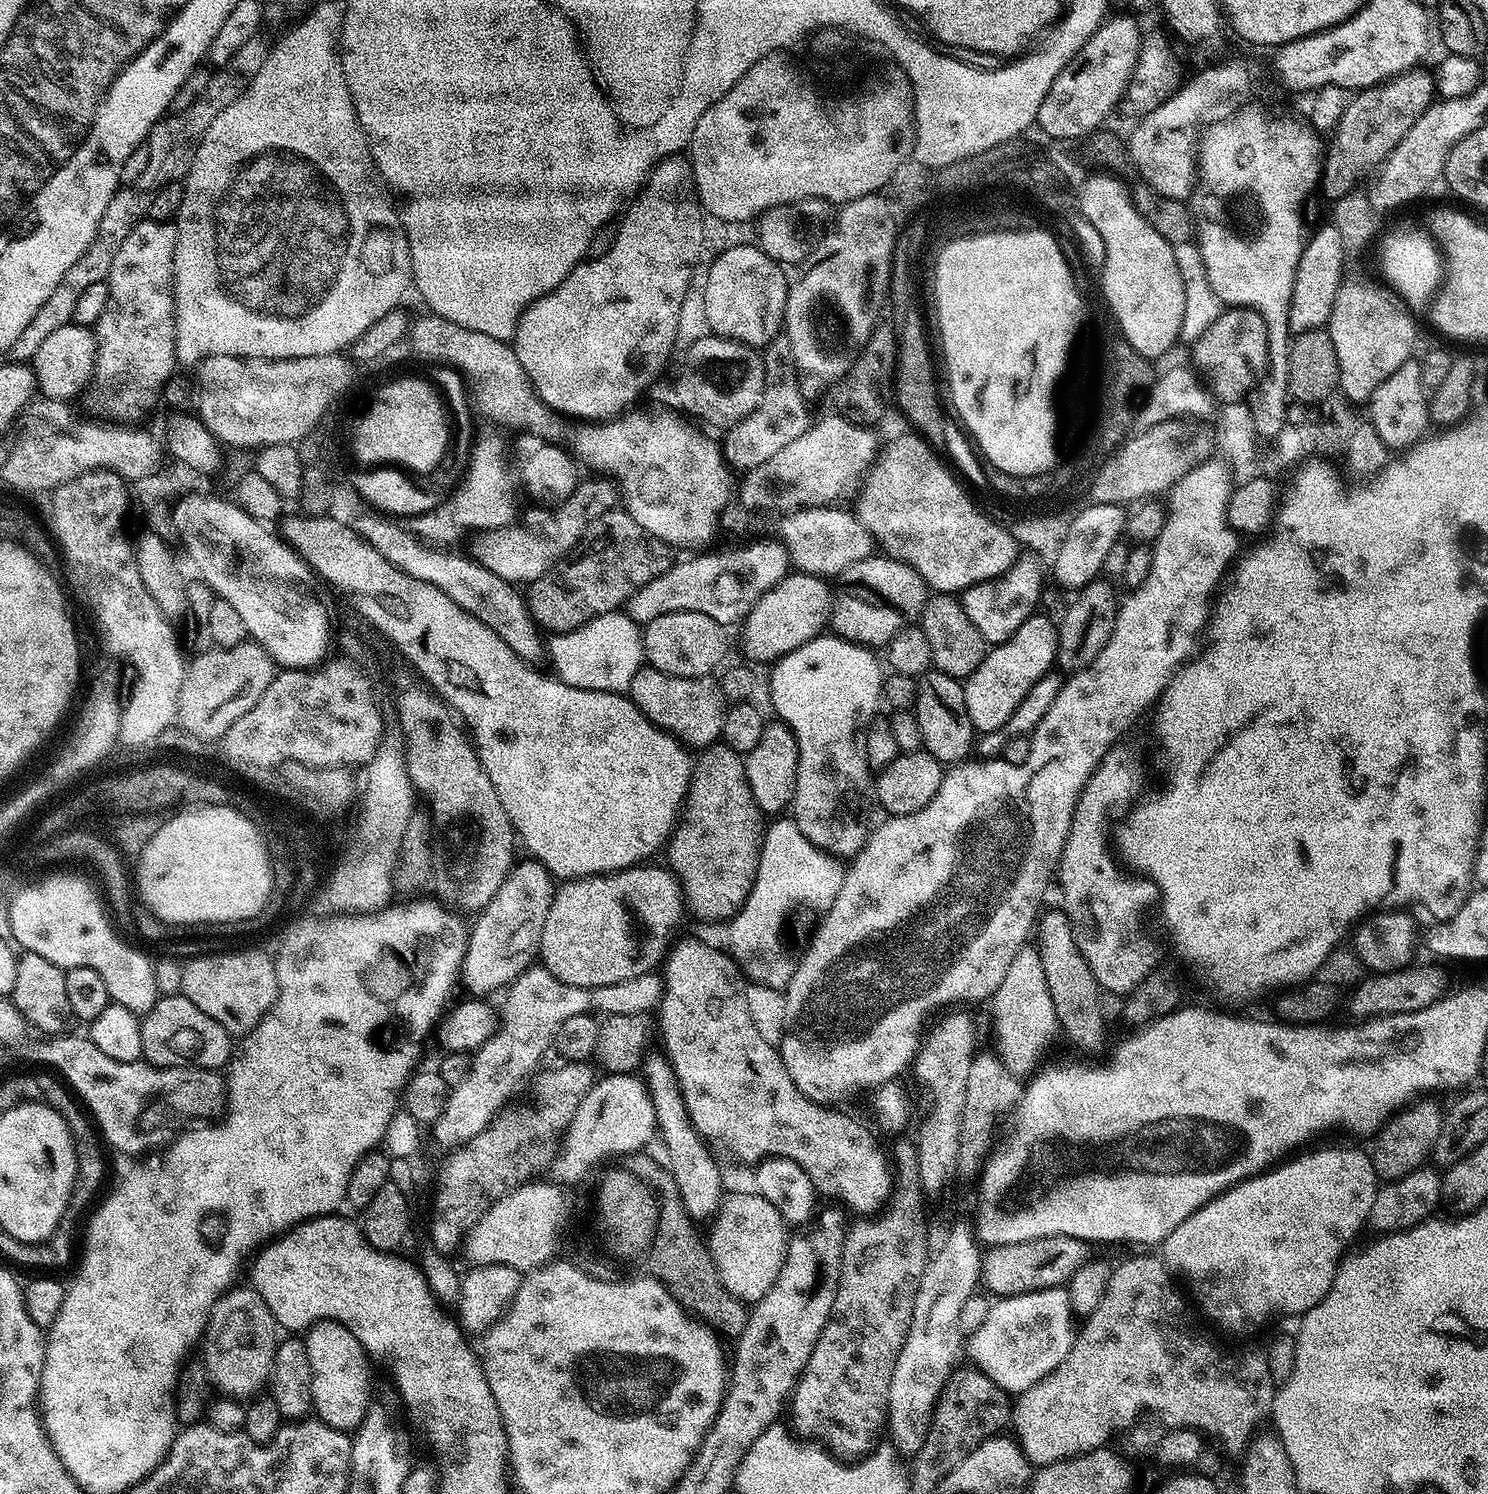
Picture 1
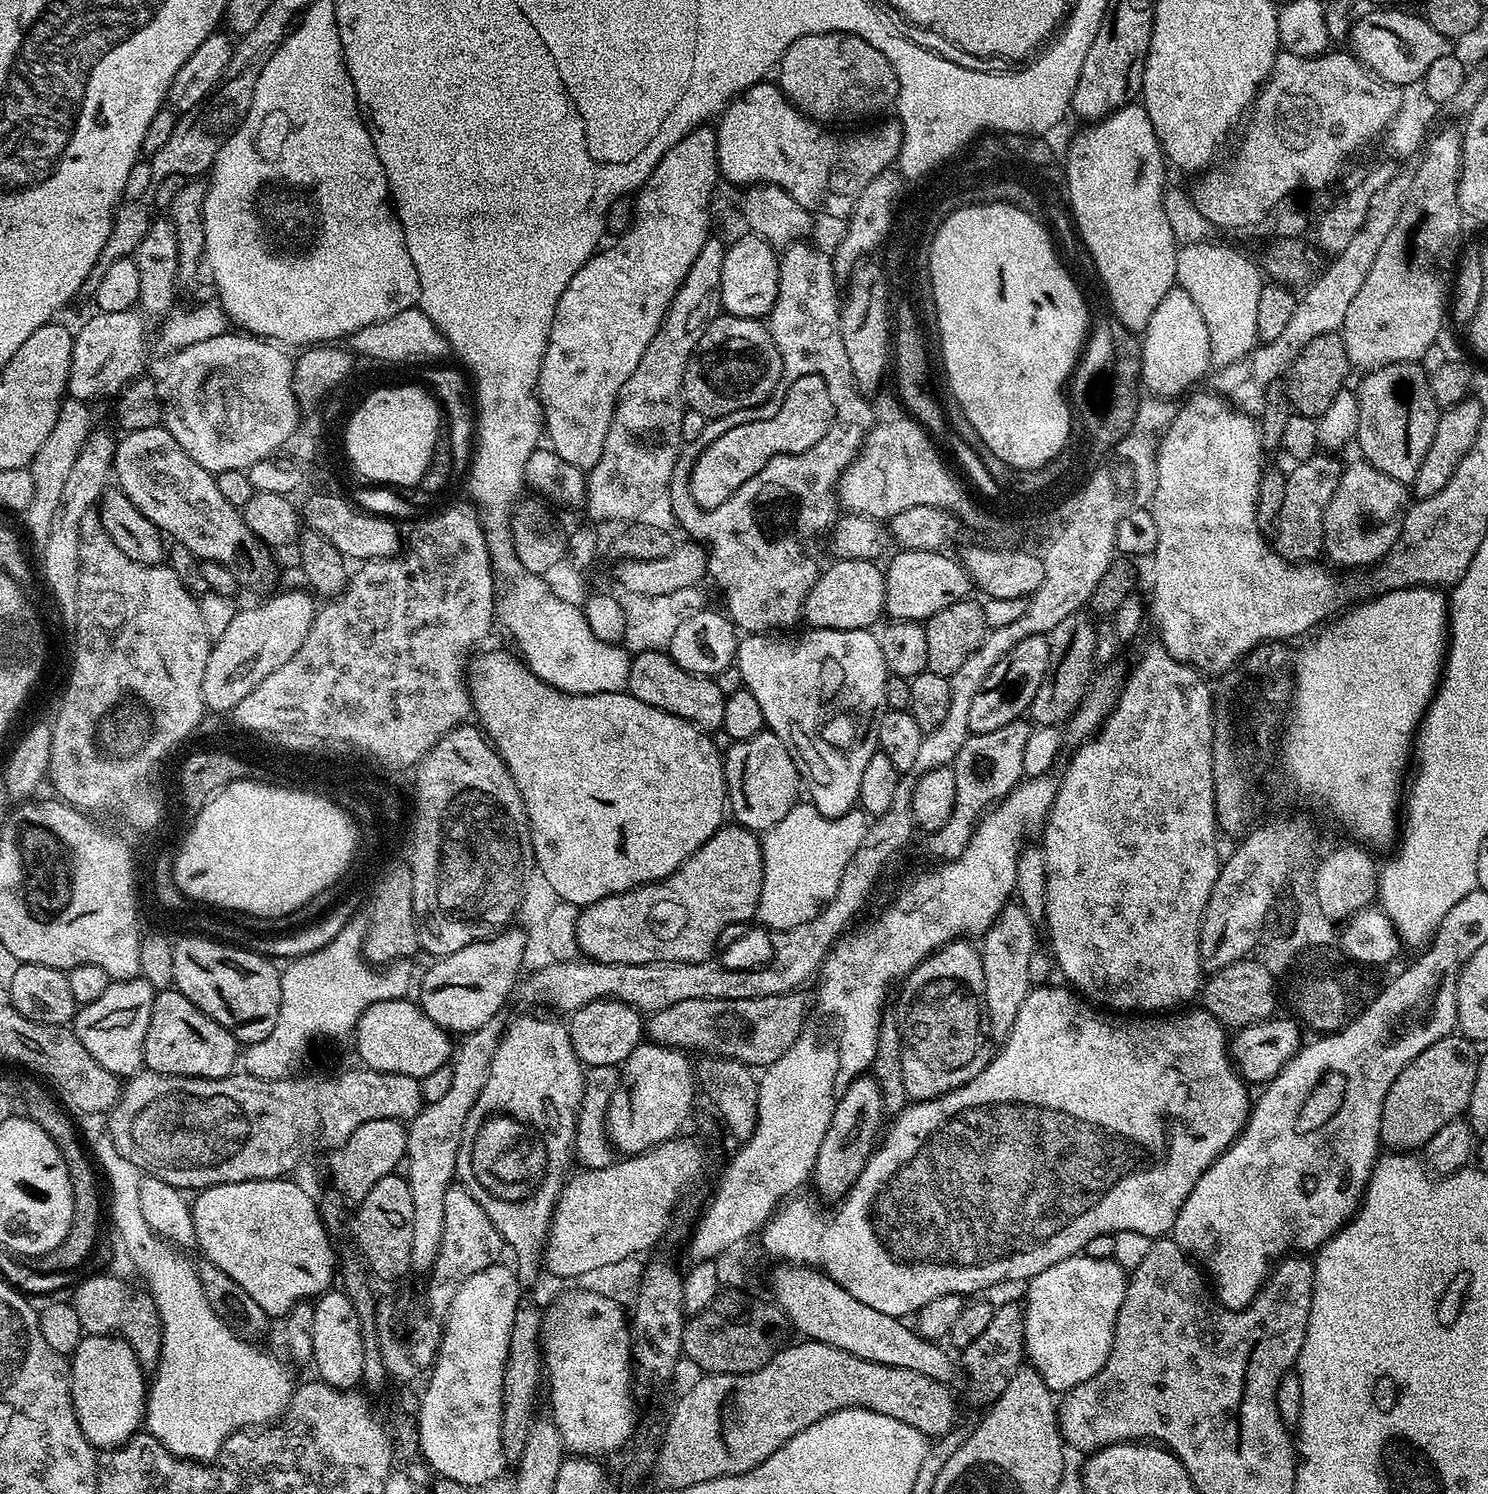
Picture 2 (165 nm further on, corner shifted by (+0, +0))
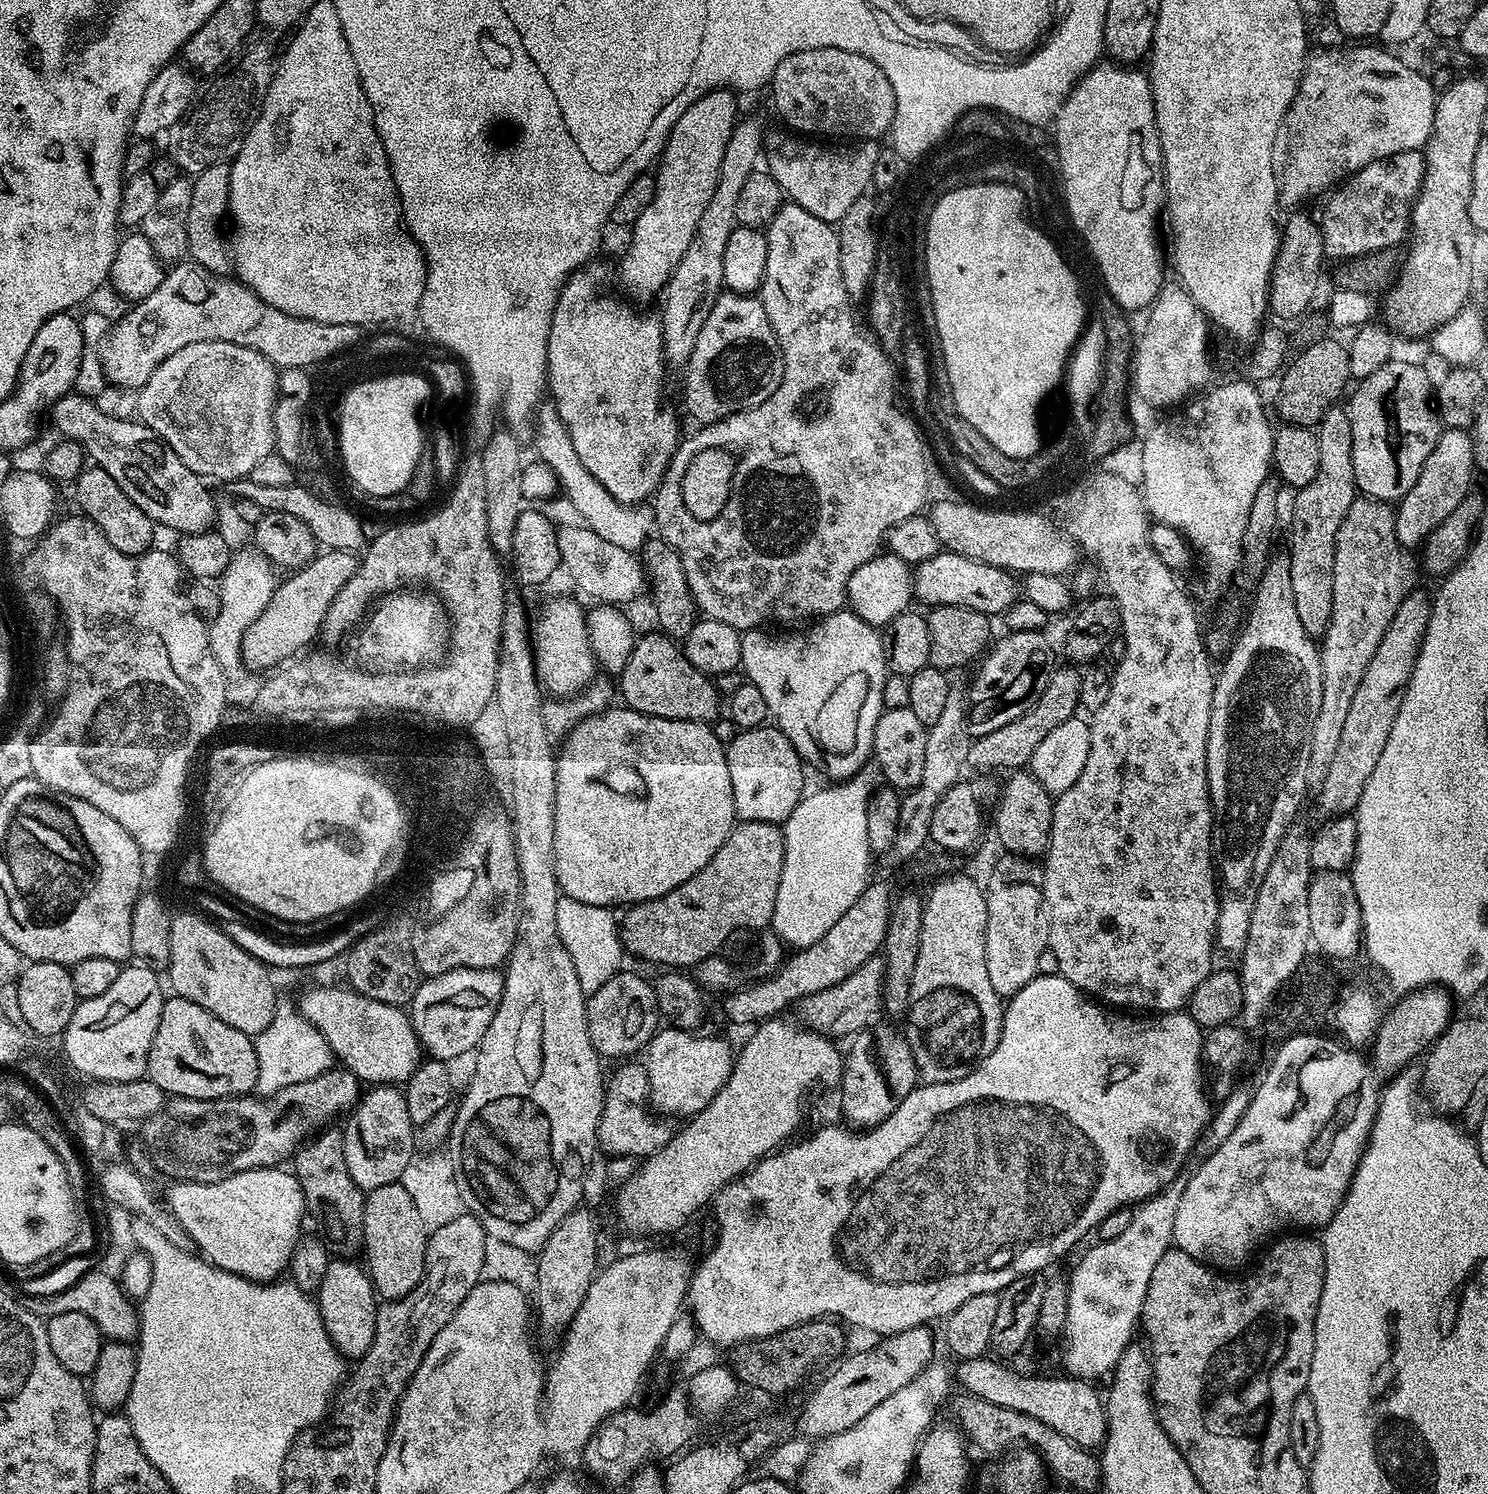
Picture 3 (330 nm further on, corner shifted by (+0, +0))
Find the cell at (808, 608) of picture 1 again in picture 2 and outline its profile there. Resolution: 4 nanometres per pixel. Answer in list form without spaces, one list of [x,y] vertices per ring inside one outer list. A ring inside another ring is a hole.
[[[836,560],[832,565],[825,567],[820,577],[814,582],[810,594],[804,600],[803,619],[809,620],[812,628],[833,628],[834,630],[871,629],[872,623],[879,616],[885,615],[884,610],[884,578],[886,572],[874,560]]]

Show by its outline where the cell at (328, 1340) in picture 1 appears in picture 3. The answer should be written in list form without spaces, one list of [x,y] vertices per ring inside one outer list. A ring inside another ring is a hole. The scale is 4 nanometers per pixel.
[[[350,1258],[329,1259],[328,1269],[314,1299],[320,1309],[326,1334],[336,1351],[349,1361],[359,1361],[374,1342],[374,1322],[378,1307],[376,1289],[367,1271],[361,1265],[359,1268]]]

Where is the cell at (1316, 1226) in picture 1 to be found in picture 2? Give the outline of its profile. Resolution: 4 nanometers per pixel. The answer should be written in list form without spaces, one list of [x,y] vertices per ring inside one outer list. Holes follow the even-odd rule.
[[[1442,918],[1442,922],[1436,927],[1436,935],[1430,941],[1430,949],[1432,948],[1432,952],[1436,956],[1420,956],[1408,969],[1403,969],[1399,973],[1400,996],[1392,996],[1392,1016],[1388,1016],[1388,1020],[1384,1020],[1384,1024],[1380,1024],[1380,1028],[1384,1028],[1384,1032],[1380,1032],[1380,1036],[1352,1036],[1352,1056],[1301,1056],[1297,1052],[1283,1070],[1267,1082],[1264,1088],[1265,1092],[1257,1100],[1255,1097],[1248,1113],[1248,1121],[1245,1122],[1244,1129],[1240,1131],[1236,1141],[1228,1147],[1227,1152],[1220,1155],[1205,1170],[1202,1178],[1198,1178],[1194,1190],[1190,1190],[1186,1202],[1182,1202],[1182,1206],[1178,1210],[1178,1218],[1170,1233],[1171,1239],[1175,1240],[1176,1245],[1183,1252],[1188,1253],[1189,1257],[1209,1277],[1216,1276],[1214,1295],[1224,1307],[1239,1310],[1250,1304],[1253,1298],[1260,1293],[1264,1281],[1268,1279],[1277,1261],[1289,1255],[1288,1248],[1293,1248],[1293,1253],[1296,1254],[1311,1253],[1311,1248],[1312,1251],[1319,1250],[1339,1228],[1343,1228],[1355,1216],[1356,1211],[1363,1204],[1364,1192],[1368,1189],[1368,1180],[1372,1177],[1372,1169],[1376,1167],[1378,1153],[1382,1148],[1380,1143],[1382,1102],[1386,1102],[1386,1094],[1390,1090],[1394,1078],[1398,1078],[1398,1074],[1402,1074],[1404,1067],[1414,1058],[1418,1058],[1418,1054],[1422,1054],[1422,1050],[1426,1050],[1426,1046],[1438,1042],[1444,1036],[1453,1035],[1454,1029],[1457,1027],[1456,978],[1460,974],[1460,969],[1471,956],[1468,955],[1468,936],[1448,936],[1448,932],[1444,932],[1444,928],[1448,928],[1448,920]]]

